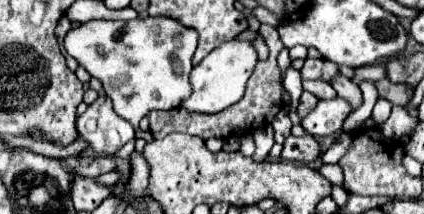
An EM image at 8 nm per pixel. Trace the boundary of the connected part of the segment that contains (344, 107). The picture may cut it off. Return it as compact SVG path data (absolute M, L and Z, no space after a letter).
M338 96L334 100L320 100L318 106L306 118L302 118L302 126L312 136L338 134L350 112L352 108L348 102Z

